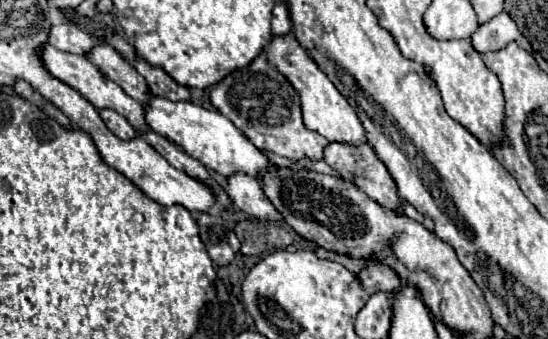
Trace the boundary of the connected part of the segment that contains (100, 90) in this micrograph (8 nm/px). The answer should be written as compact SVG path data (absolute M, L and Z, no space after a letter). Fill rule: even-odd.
M48 42L42 44L42 62L44 62L44 68L54 76L58 78L60 82L68 84L70 88L78 90L94 108L102 110L102 108L110 108L110 110L116 110L118 114L122 114L138 132L146 130L146 122L144 122L144 110L142 106L132 100L122 88L116 88L116 84L112 84L110 80L104 80L104 76L100 76L100 70L88 62L86 56L78 56L78 54L70 54L70 52L62 52L62 50L56 50L54 46L50 46Z

